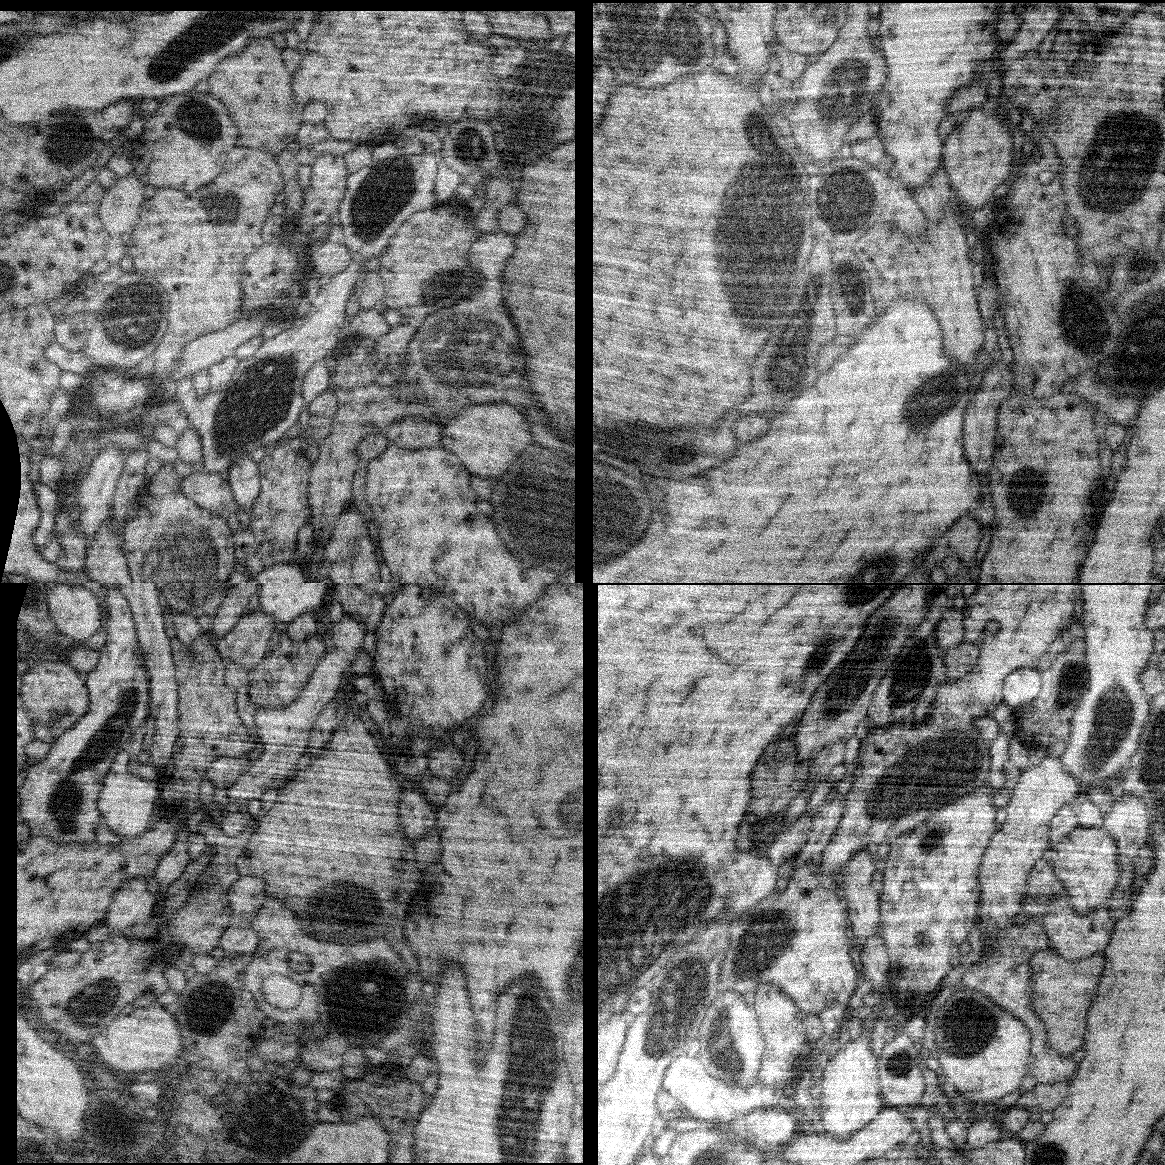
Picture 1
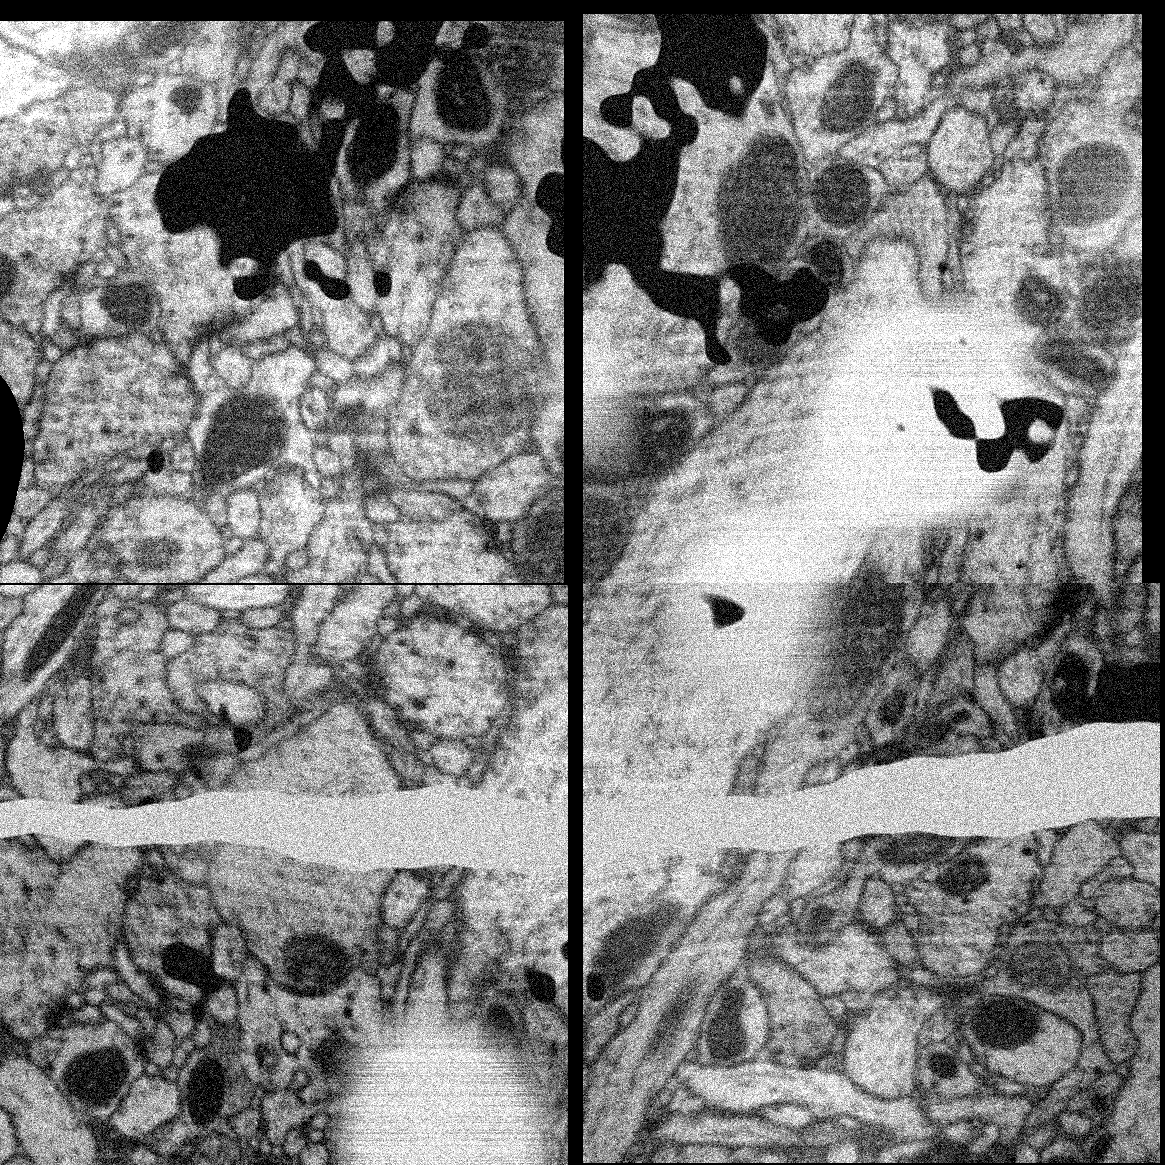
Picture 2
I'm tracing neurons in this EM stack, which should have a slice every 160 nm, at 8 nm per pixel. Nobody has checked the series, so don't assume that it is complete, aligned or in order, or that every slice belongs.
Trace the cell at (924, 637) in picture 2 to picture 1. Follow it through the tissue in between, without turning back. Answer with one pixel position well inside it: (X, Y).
(951, 629)

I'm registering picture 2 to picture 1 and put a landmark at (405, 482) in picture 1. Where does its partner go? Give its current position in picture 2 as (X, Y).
(430, 532)

